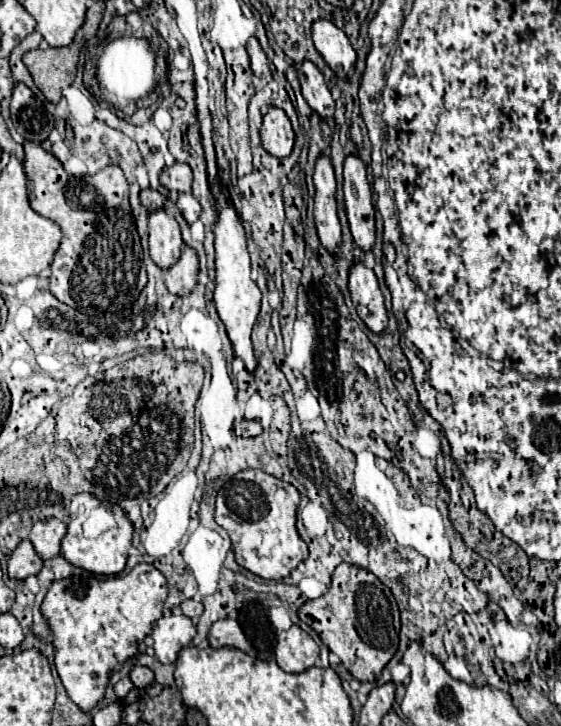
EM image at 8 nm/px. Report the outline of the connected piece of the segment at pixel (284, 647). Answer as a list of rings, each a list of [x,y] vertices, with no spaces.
[[[292,625],[288,631],[277,635],[274,652],[278,665],[288,673],[302,673],[318,659],[316,641],[298,625]]]

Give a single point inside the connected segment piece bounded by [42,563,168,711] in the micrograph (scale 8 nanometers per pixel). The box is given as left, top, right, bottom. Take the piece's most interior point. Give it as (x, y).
(96, 622)

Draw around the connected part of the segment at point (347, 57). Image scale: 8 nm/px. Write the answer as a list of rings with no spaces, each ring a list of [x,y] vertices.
[[[316,19],[312,23],[312,41],[324,61],[338,77],[346,77],[356,63],[356,51],[342,29],[328,19]]]

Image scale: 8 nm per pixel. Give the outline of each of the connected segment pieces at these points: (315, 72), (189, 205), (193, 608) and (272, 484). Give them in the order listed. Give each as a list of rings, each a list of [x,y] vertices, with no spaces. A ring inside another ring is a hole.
[[[302,61],[298,65],[298,81],[302,85],[302,97],[306,103],[324,119],[332,119],[334,115],[334,99],[330,89],[326,87],[324,75],[312,61]]]
[[[186,193],[186,195],[180,195],[178,197],[178,209],[180,209],[180,213],[184,215],[184,219],[188,221],[188,223],[194,223],[198,217],[200,217],[200,203],[192,197],[192,193]]]
[[[188,599],[188,601],[180,603],[180,609],[182,609],[182,613],[184,613],[186,617],[190,617],[190,619],[200,617],[200,615],[202,615],[202,611],[204,611],[202,603],[200,603],[200,601],[194,601],[194,599]]]
[[[246,469],[234,475],[230,481],[224,483],[224,487],[218,491],[216,497],[216,523],[220,523],[230,539],[232,539],[232,551],[236,555],[236,563],[254,575],[262,579],[284,579],[292,573],[292,569],[298,567],[308,557],[308,545],[302,541],[296,529],[296,509],[300,503],[300,493],[294,485],[280,481],[260,469]]]

